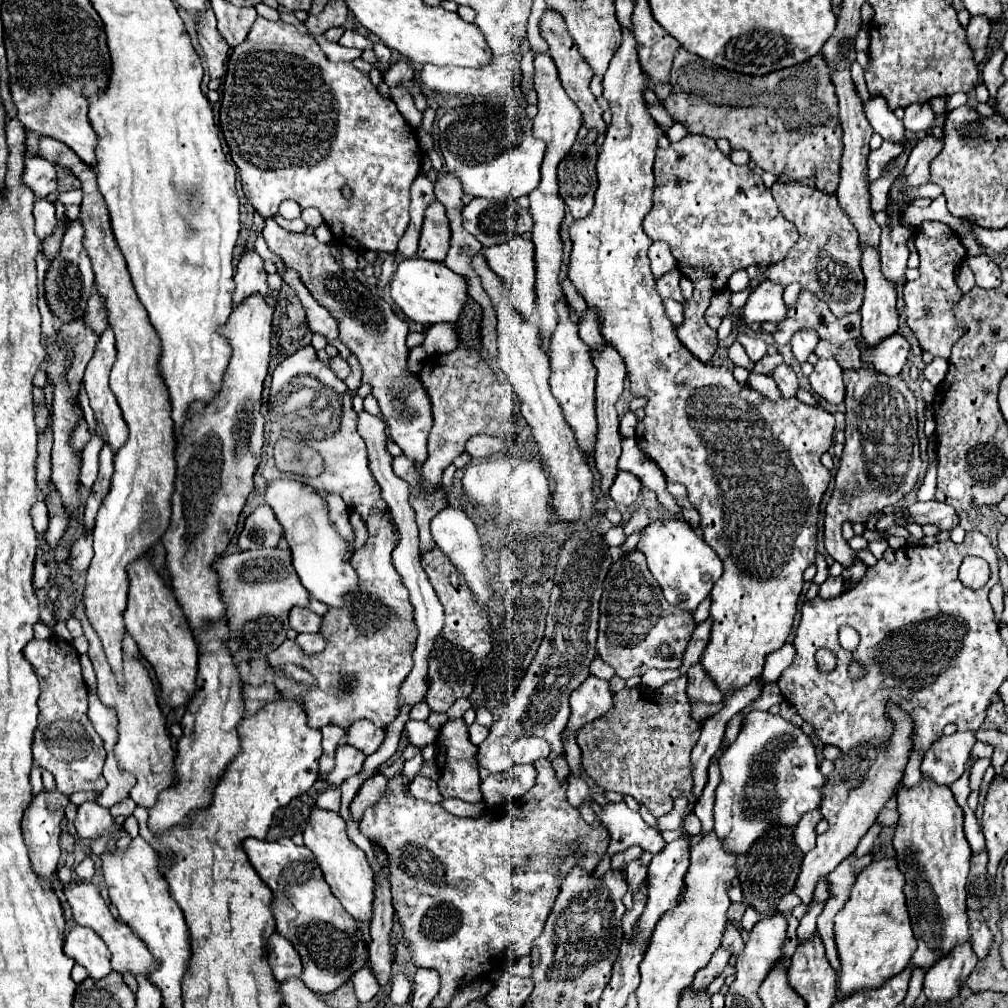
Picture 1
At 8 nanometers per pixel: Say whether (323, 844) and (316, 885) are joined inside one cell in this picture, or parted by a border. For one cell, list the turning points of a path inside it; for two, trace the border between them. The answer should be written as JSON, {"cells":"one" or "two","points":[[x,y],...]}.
{"cells":"two","points":[[305,845],[317,858],[325,881],[329,884],[333,895],[341,902],[345,911],[356,919],[359,925]]}

